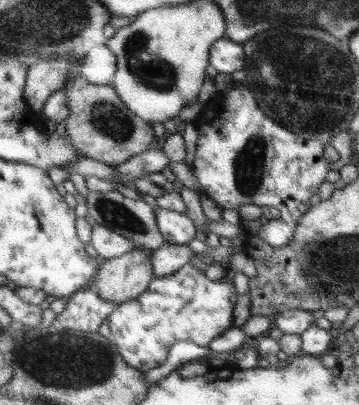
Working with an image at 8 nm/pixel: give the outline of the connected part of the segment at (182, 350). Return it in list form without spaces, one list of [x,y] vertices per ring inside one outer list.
[[[191,340],[176,341],[170,348],[165,361],[156,368],[142,371],[141,376],[145,382],[155,383],[172,371],[178,370],[185,362],[194,362],[214,356],[208,346],[200,346]]]

